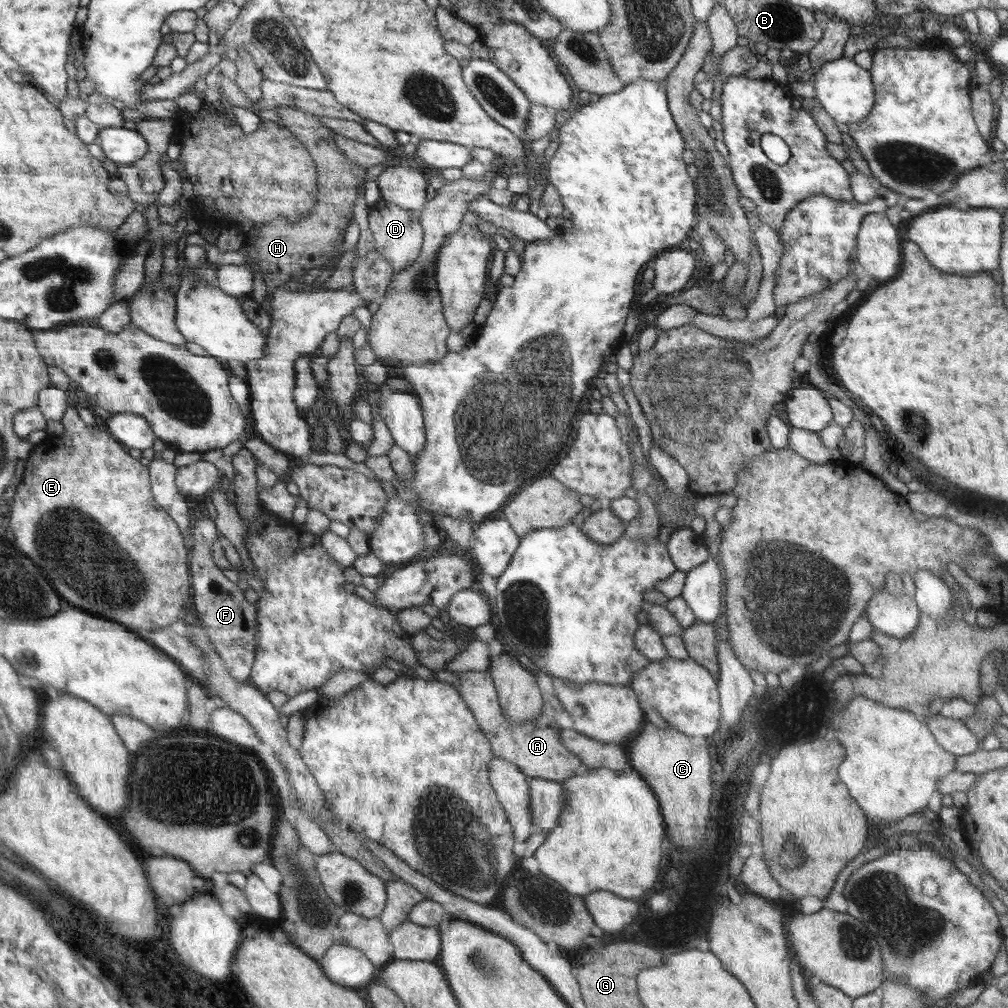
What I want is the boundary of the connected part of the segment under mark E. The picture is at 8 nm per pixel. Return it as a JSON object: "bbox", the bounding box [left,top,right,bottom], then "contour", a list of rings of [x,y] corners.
{"bbox":[9,407,192,634],"contour":[[[68,407],[59,420],[64,426],[63,434],[50,434],[48,438],[41,443],[34,445],[33,451],[26,458],[25,469],[22,474],[21,481],[16,486],[16,492],[12,498],[9,510],[9,524],[15,538],[14,544],[16,548],[22,549],[34,564],[38,564],[38,568],[42,568],[42,572],[46,572],[46,576],[50,576],[50,580],[54,580],[54,588],[58,588],[58,592],[62,592],[62,598],[78,608],[86,608],[86,612],[94,612],[94,616],[102,616],[106,620],[114,620],[137,634],[144,634],[160,627],[179,626],[180,620],[184,616],[184,608],[188,606],[186,600],[190,598],[190,583],[192,583],[191,572],[188,572],[188,556],[190,550],[184,546],[182,542],[182,534],[176,526],[176,521],[164,510],[155,500],[150,490],[150,473],[149,468],[142,465],[136,458],[132,458],[124,446],[120,444],[117,437],[112,438],[110,434],[106,434],[106,430],[102,430],[98,425],[90,427],[80,416],[74,407]]]}

